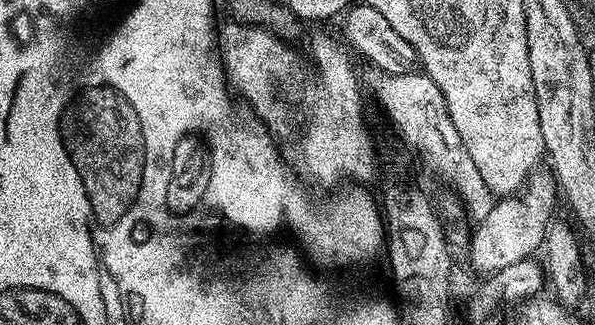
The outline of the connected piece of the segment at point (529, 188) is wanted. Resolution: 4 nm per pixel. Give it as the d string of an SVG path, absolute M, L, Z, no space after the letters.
M545 172L531 173L519 192L495 200L492 211L488 211L484 220L473 226L468 259L482 275L500 272L512 263L533 258L541 250L546 228L556 217L554 204L560 201L560 190L553 172Z

